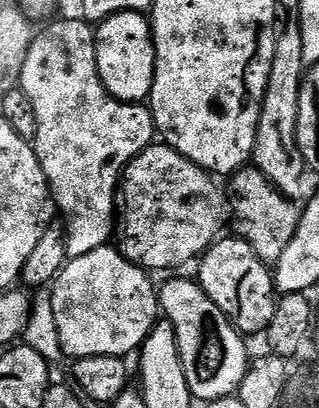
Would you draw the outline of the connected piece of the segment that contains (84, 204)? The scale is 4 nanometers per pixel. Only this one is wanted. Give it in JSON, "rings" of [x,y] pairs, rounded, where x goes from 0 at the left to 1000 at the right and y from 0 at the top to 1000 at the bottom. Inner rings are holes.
{"rings":[[[251,42],[197,44],[179,56],[154,54],[138,66],[154,64],[141,76],[116,74],[103,83],[78,154],[66,159],[56,213],[88,240],[116,299],[107,358],[132,404],[132,424],[150,446],[160,495],[213,544],[213,623],[241,635],[354,593],[357,569],[370,556],[364,483],[376,431],[389,426],[404,395],[442,380],[480,348],[492,316],[461,260],[373,252],[320,208],[301,157],[301,81],[292,59]]]}

